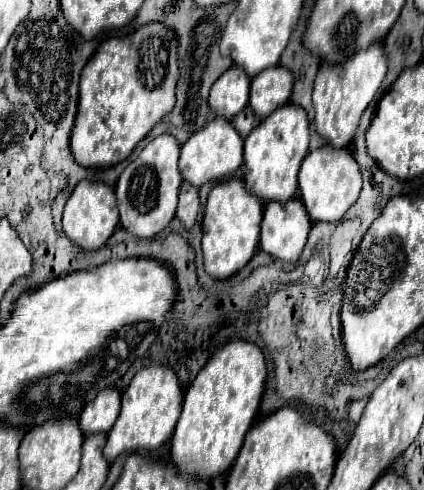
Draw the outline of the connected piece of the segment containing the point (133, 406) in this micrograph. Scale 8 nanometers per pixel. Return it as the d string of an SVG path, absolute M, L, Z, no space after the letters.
M151 365L137 371L123 393L121 413L107 435L103 457L111 463L115 461L115 457L119 457L125 451L135 451L135 449L153 451L161 447L173 435L175 423L181 415L181 403L183 403L183 391L179 387L173 369L163 365Z

